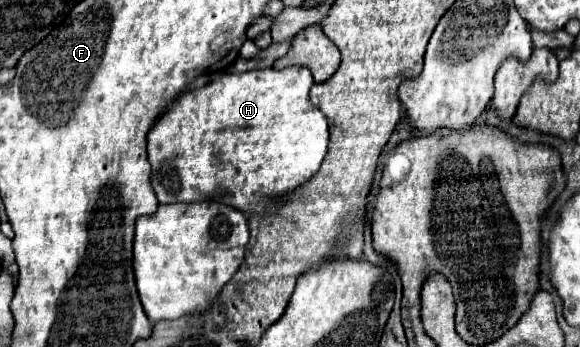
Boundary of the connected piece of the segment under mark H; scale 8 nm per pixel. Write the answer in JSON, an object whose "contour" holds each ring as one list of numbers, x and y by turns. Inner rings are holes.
{"contour":[[288,66,284,70,264,68,264,70,250,70,250,72,222,72,206,86,182,92,180,96,172,98,172,102,168,102,166,110,158,116,158,120,154,122,154,126,148,132,148,162,152,166,150,184,158,196,158,202,198,202,198,200,218,198,220,194,230,192,230,204,234,208,242,210,246,216,272,210,274,202,270,202,272,198,268,198,268,196,282,196,286,192,292,192,306,180,310,180,318,172,318,168,326,156,326,150,328,150,328,136,330,136,328,120,326,120,324,112,310,102,308,92,310,92,312,84,314,84,312,72,306,66]]}

